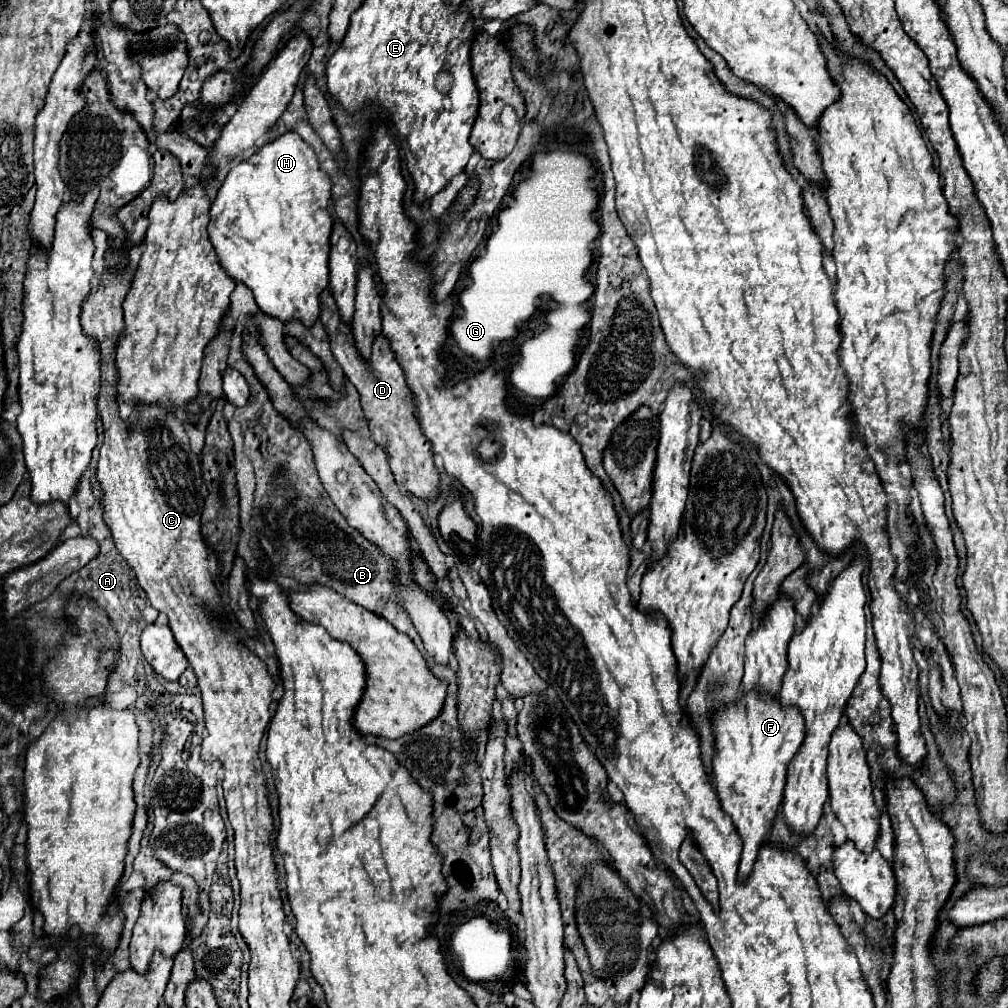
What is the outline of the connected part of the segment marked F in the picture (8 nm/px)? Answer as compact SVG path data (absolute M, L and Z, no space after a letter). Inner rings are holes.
M749 692L735 706L717 712L715 740L715 788L721 808L731 816L743 842L743 858L739 864L739 882L743 882L751 874L759 850L767 844L773 820L783 802L787 764L803 744L803 718L797 708L785 708L777 698Z

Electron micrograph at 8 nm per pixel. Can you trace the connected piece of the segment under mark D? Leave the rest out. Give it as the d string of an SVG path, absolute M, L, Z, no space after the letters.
M325 288L321 292L321 316L319 320L327 328L327 334L331 338L331 352L339 366L343 368L345 376L355 384L357 392L361 394L361 406L365 410L365 416L369 420L371 438L383 446L383 450L389 456L389 466L395 476L395 482L403 486L403 490L413 492L419 498L433 500L437 496L437 484L439 484L439 470L433 464L431 444L423 436L421 426L413 414L413 400L411 392L405 382L405 372L395 360L395 352L391 350L389 341L378 335L373 344L370 358L359 356L355 348L355 338L351 332L351 326L341 320L341 314L337 310L335 298L331 288Z

